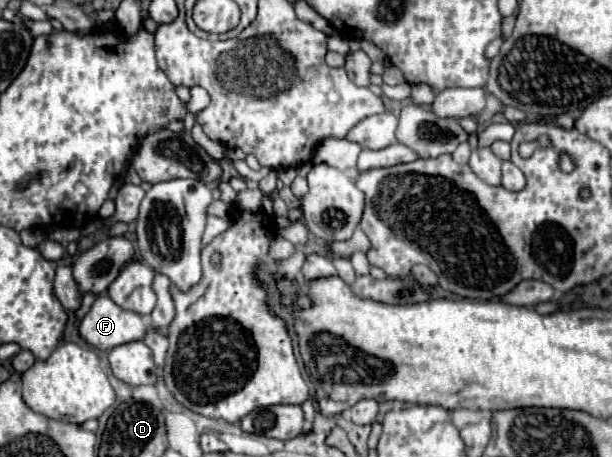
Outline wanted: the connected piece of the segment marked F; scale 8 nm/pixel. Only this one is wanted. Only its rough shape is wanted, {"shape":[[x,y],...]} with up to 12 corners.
{"shape":[[99,295],[79,335],[103,351],[143,339],[141,315]]}

